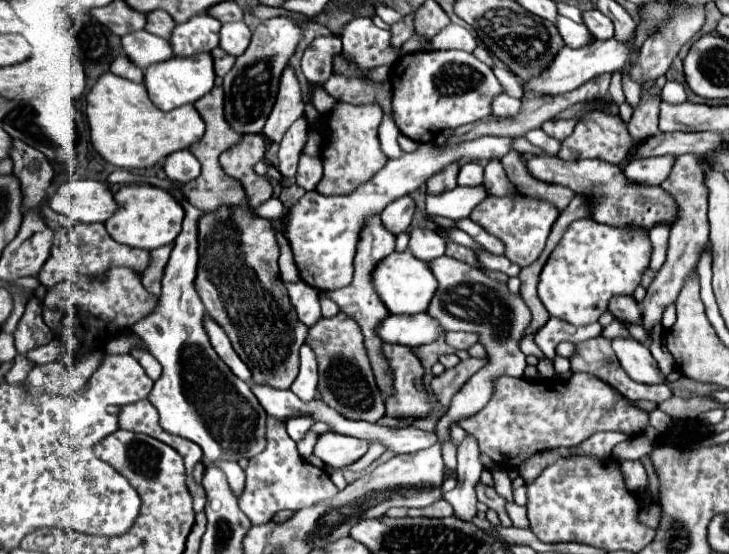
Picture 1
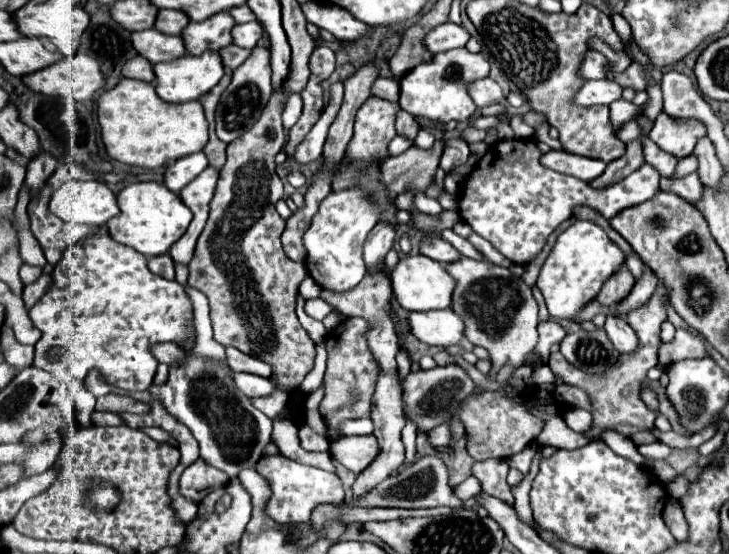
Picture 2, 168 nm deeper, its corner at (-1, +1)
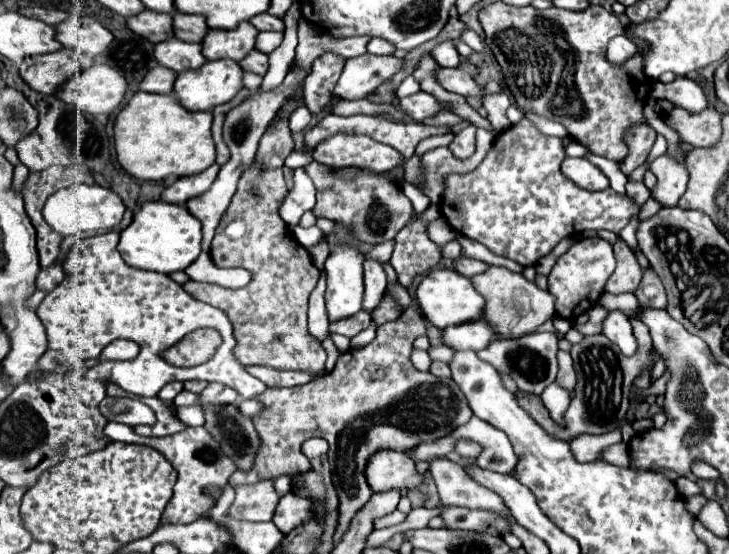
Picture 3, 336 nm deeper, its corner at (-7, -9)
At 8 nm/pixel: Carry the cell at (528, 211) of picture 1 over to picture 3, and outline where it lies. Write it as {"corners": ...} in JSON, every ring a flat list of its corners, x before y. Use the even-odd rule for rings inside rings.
{"corners":[[524,118,496,136,492,150,474,172,446,178,440,210,456,232,522,266,534,266,562,238,572,234,584,230,610,230,618,234,630,220,638,220,640,206,630,196,618,194,612,188,602,192,582,190,562,176,562,160,562,140,540,134]]}

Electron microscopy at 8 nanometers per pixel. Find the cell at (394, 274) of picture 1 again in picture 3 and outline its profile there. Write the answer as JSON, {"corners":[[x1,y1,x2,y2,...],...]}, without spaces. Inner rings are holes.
{"corners":[[436,268,428,272,416,286,414,296,418,300,418,306,424,318,432,322,436,328,446,328,446,326,464,324,468,320,476,320,480,318,480,312,484,306,484,298,472,288,472,282,448,268]]}

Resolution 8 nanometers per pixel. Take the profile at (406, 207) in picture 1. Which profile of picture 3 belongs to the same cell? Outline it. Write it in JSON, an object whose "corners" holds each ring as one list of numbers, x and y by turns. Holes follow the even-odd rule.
{"corners":[[368,258,364,262,364,310,372,312,386,294,386,272,382,262]]}

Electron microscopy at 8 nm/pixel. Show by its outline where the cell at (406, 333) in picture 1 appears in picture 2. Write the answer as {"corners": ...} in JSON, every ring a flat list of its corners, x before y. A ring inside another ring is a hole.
{"corners":[[450,308,446,310,430,310,430,312,410,312,412,334,430,344,430,346,454,346,462,340,462,318,454,314]]}

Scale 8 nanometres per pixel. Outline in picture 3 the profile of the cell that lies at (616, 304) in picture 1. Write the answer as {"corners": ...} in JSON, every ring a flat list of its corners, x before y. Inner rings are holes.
{"corners":[[618,240,614,244,614,256,616,256,616,270,610,276,604,290,608,294,636,292,636,288,642,280,642,270,640,270,640,264,638,264,634,252,626,246,624,240]]}

